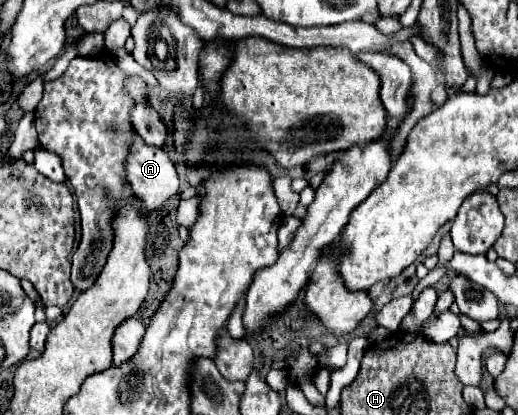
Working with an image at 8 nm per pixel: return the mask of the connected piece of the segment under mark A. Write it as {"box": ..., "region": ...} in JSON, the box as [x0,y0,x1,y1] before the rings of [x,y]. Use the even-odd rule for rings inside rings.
{"box":[125,132,179,212],"region":[[[131,132],[131,146],[129,146],[129,156],[125,160],[125,170],[127,170],[127,180],[133,188],[133,194],[141,198],[145,208],[151,212],[161,208],[179,190],[179,176],[175,172],[175,164],[171,162],[169,154],[161,148],[145,144],[137,132]]]}

